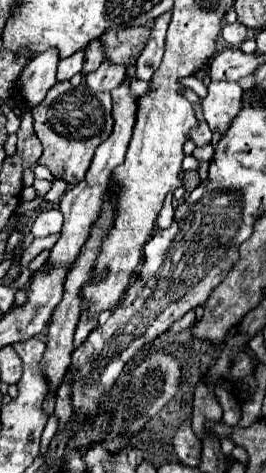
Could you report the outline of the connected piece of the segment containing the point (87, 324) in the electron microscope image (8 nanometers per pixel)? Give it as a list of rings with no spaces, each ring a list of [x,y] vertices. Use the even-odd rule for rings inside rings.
[[[80,314],[76,334],[74,334],[74,348],[78,348],[86,340],[86,334],[90,334],[94,326],[98,326],[98,318],[86,318],[86,314]]]

